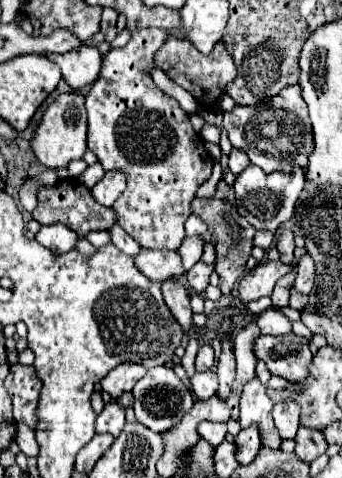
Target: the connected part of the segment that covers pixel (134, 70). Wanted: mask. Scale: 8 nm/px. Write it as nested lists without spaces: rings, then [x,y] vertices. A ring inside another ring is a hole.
[[[140,29],[132,31],[130,41],[120,49],[110,49],[104,55],[102,71],[96,83],[86,95],[88,109],[88,149],[98,157],[104,169],[122,169],[128,179],[126,191],[114,201],[112,209],[118,215],[118,225],[134,237],[142,247],[150,249],[178,249],[184,239],[184,223],[190,215],[190,201],[198,187],[210,179],[212,157],[206,153],[200,135],[190,125],[188,113],[180,103],[162,93],[152,81],[150,71],[154,69],[154,51],[166,41],[162,29]]]

